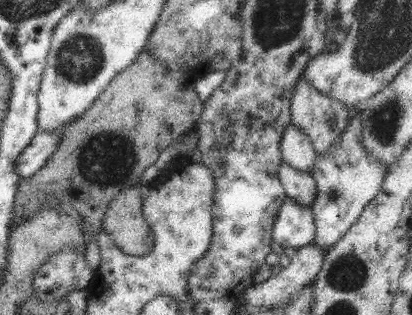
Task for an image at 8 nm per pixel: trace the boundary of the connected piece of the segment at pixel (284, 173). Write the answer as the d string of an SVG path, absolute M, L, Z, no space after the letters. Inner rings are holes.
M284 161L278 166L278 179L284 187L287 198L302 207L312 207L316 199L317 185L310 173L300 171Z

